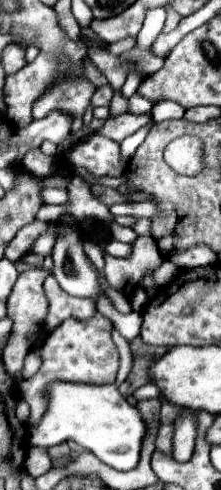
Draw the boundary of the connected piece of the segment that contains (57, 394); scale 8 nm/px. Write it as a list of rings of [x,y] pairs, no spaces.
[[[116,330],[112,332],[112,339],[116,344],[120,366],[114,384],[106,386],[86,386],[86,384],[70,384],[70,382],[54,382],[50,384],[48,396],[48,412],[40,420],[38,426],[30,430],[30,444],[32,446],[56,446],[66,440],[74,440],[82,448],[90,450],[98,456],[104,464],[116,470],[132,470],[140,460],[140,450],[144,436],[148,434],[148,424],[144,422],[140,410],[118,392],[118,384],[124,382],[130,374],[133,357],[130,344]]]

